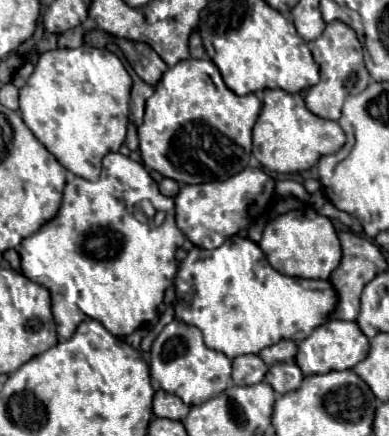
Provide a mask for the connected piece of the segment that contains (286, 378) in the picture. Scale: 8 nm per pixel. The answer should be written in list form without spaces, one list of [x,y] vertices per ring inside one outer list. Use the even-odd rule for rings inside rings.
[[[275,363],[269,367],[265,375],[265,383],[269,383],[277,393],[295,391],[303,381],[303,373],[295,363]]]

